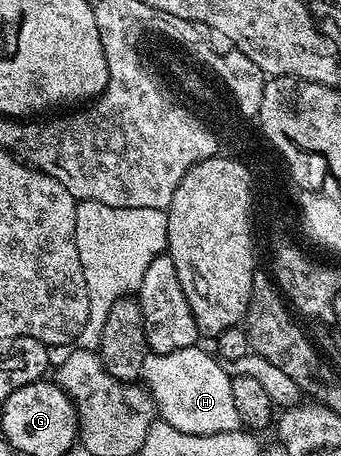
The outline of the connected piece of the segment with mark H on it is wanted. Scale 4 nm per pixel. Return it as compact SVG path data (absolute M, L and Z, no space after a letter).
M199 345L160 355L149 351L144 358L141 379L154 400L157 415L188 434L235 432L240 427L239 415L233 405L232 378L225 367Z

